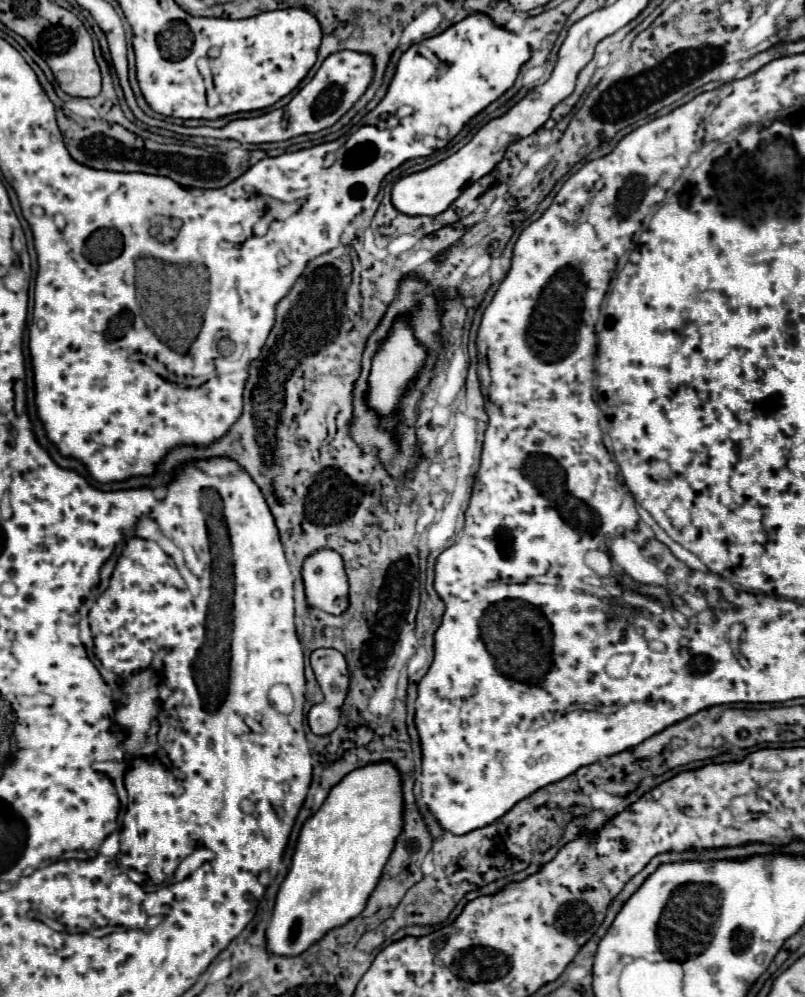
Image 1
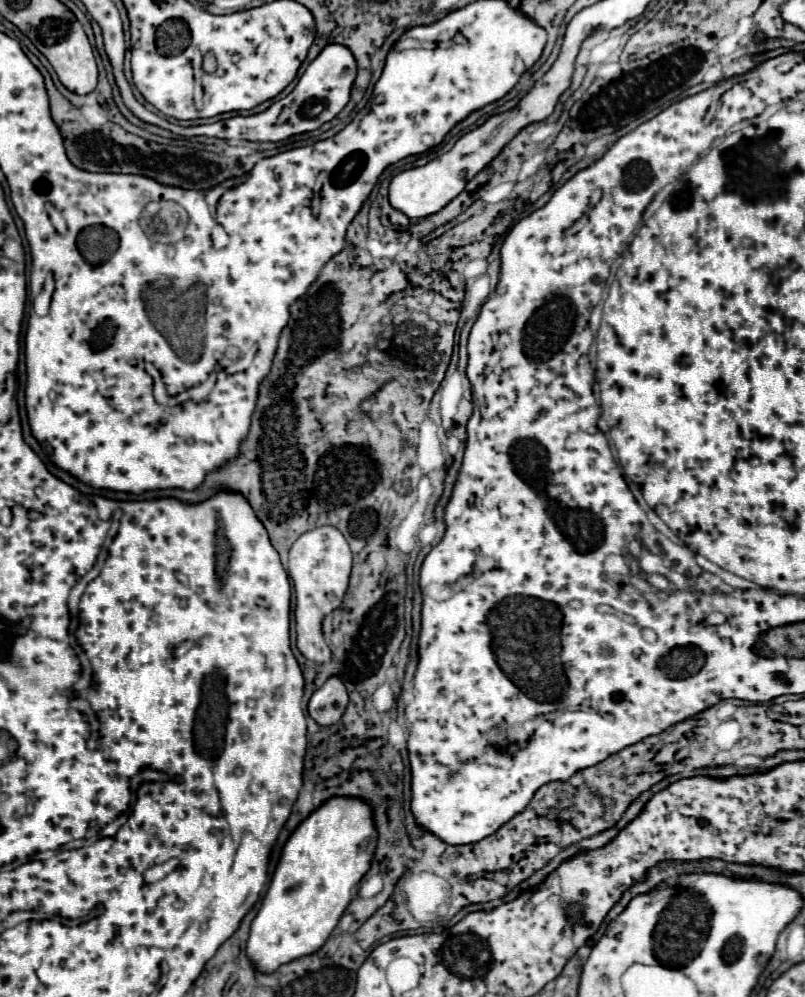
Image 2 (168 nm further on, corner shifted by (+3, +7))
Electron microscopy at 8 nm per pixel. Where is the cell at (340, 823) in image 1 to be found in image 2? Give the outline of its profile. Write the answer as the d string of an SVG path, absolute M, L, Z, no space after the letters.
M333 796L325 800L297 826L283 848L281 860L271 878L271 886L261 902L261 910L251 924L247 956L253 960L257 970L275 972L281 964L313 954L325 944L341 914L353 900L355 886L369 872L373 848L377 848L377 828L373 828L373 812L369 812L369 804L365 804L365 800L353 800L353 796Z

